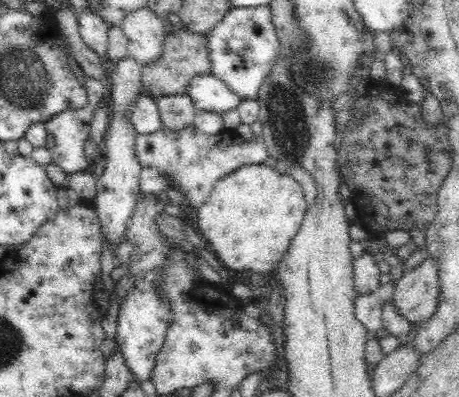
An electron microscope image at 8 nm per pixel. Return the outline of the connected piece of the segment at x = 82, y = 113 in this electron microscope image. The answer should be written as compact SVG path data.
M85 76L85 87L87 88L86 104L76 110L64 110L63 113L55 114L54 117L44 121L47 137L45 147L49 150L53 163L62 167L66 174L84 171L90 159L84 153L84 144L89 136L90 123L101 97L105 94L105 83L94 77Z

